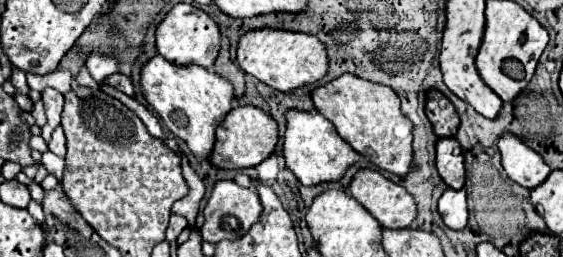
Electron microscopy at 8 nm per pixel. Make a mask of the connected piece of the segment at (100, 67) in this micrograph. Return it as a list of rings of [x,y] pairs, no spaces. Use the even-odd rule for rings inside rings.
[[[99,53],[87,57],[85,67],[93,79],[105,79],[111,73],[117,73],[117,61],[111,57],[103,57]]]

